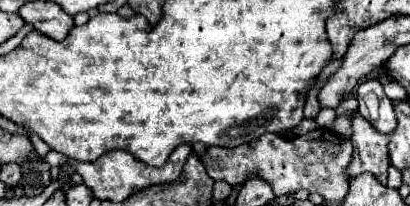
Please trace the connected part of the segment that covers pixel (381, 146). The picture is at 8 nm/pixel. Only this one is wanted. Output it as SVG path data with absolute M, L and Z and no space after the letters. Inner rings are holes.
M350 110L348 116L352 118L352 162L348 164L348 178L356 178L362 172L374 174L382 184L386 184L386 170L390 164L388 158L388 136L378 134L374 126L366 124L358 110Z

